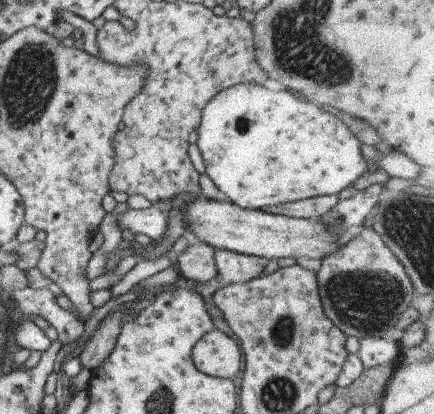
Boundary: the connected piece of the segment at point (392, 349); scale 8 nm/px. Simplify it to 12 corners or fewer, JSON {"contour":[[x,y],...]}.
{"contour":[[383,338],[359,339],[357,356],[364,369],[390,364],[402,353]]}

